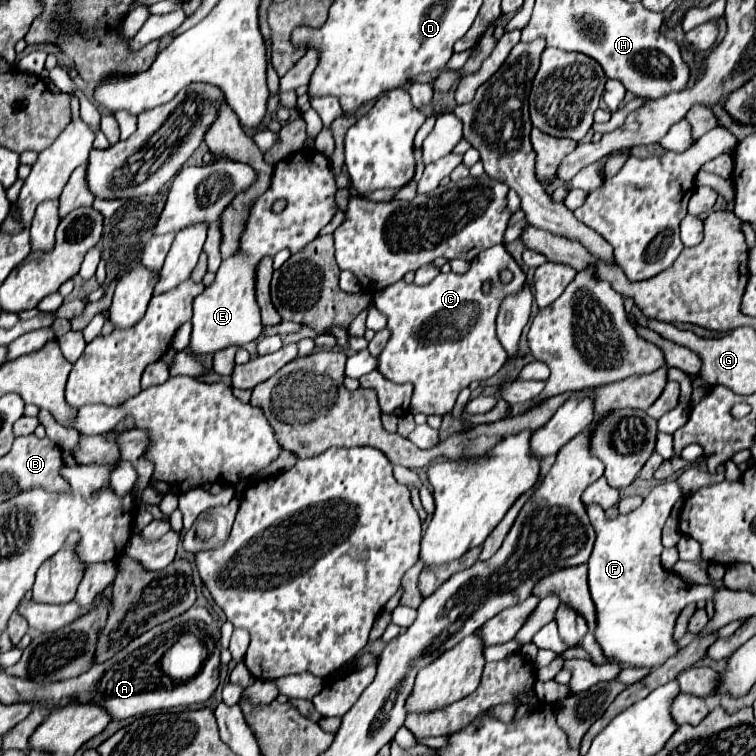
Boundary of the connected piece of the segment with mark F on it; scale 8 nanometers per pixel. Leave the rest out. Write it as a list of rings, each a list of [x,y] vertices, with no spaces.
[[[665,481],[665,483],[657,485],[649,493],[649,497],[645,497],[641,507],[629,515],[619,515],[617,519],[607,521],[605,511],[599,505],[587,507],[587,515],[597,533],[595,547],[593,547],[593,553],[587,563],[589,565],[589,591],[591,591],[591,599],[593,599],[595,611],[597,611],[597,627],[593,631],[593,637],[599,643],[605,657],[617,659],[623,665],[631,665],[631,667],[663,665],[665,659],[669,659],[671,655],[677,653],[677,647],[671,641],[671,637],[673,637],[675,619],[679,617],[681,609],[689,603],[699,600],[713,601],[714,599],[714,587],[703,587],[703,585],[693,585],[693,583],[687,585],[677,573],[665,571],[659,561],[659,555],[663,551],[661,529],[673,509],[673,505],[679,501],[679,497],[681,497],[679,483]]]

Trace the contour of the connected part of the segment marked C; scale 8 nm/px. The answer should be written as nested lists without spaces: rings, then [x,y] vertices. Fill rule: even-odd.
[[[495,245],[491,249],[485,249],[471,261],[471,269],[465,275],[455,275],[455,273],[439,273],[429,285],[415,285],[415,283],[405,283],[397,281],[395,285],[379,291],[373,295],[375,307],[389,319],[387,327],[391,329],[391,339],[385,345],[385,349],[377,357],[377,371],[387,377],[393,383],[413,383],[413,399],[409,411],[423,413],[423,415],[447,415],[455,407],[457,395],[461,389],[469,387],[471,381],[483,381],[493,377],[503,363],[507,361],[507,353],[503,345],[497,339],[495,333],[495,319],[499,305],[505,295],[517,293],[525,281],[525,273],[521,267],[515,263],[515,259],[505,251],[505,245]],[[501,269],[511,269],[513,281],[501,283],[499,281],[499,271]],[[485,281],[491,281],[489,293],[483,291]]]

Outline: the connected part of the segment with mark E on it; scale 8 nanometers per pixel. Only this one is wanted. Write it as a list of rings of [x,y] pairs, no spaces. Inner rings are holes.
[[[305,147],[295,155],[275,163],[269,189],[251,203],[239,251],[223,259],[215,281],[193,301],[193,335],[189,347],[197,355],[215,353],[231,345],[241,347],[261,335],[263,325],[255,299],[255,273],[259,261],[263,257],[273,257],[283,249],[289,249],[291,255],[295,255],[307,243],[311,243],[337,213],[335,193],[337,185],[331,173],[329,157],[319,153],[315,147]],[[279,197],[287,201],[287,207],[283,213],[273,213],[271,205]]]

